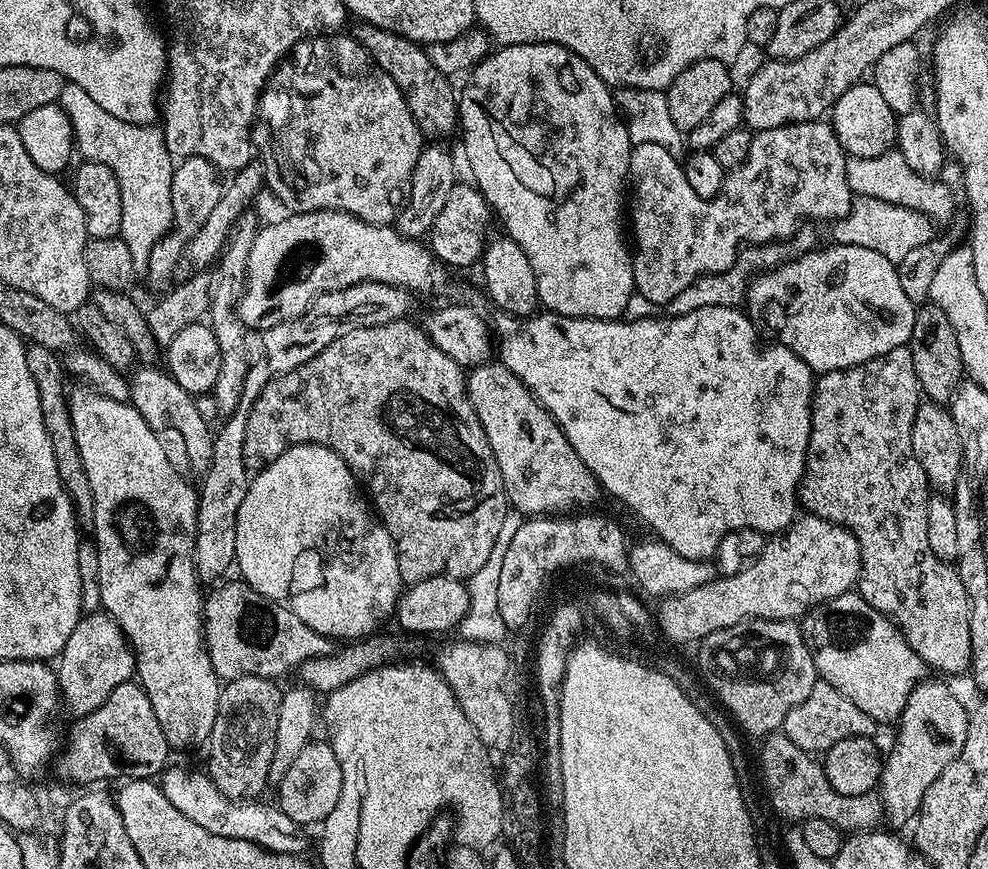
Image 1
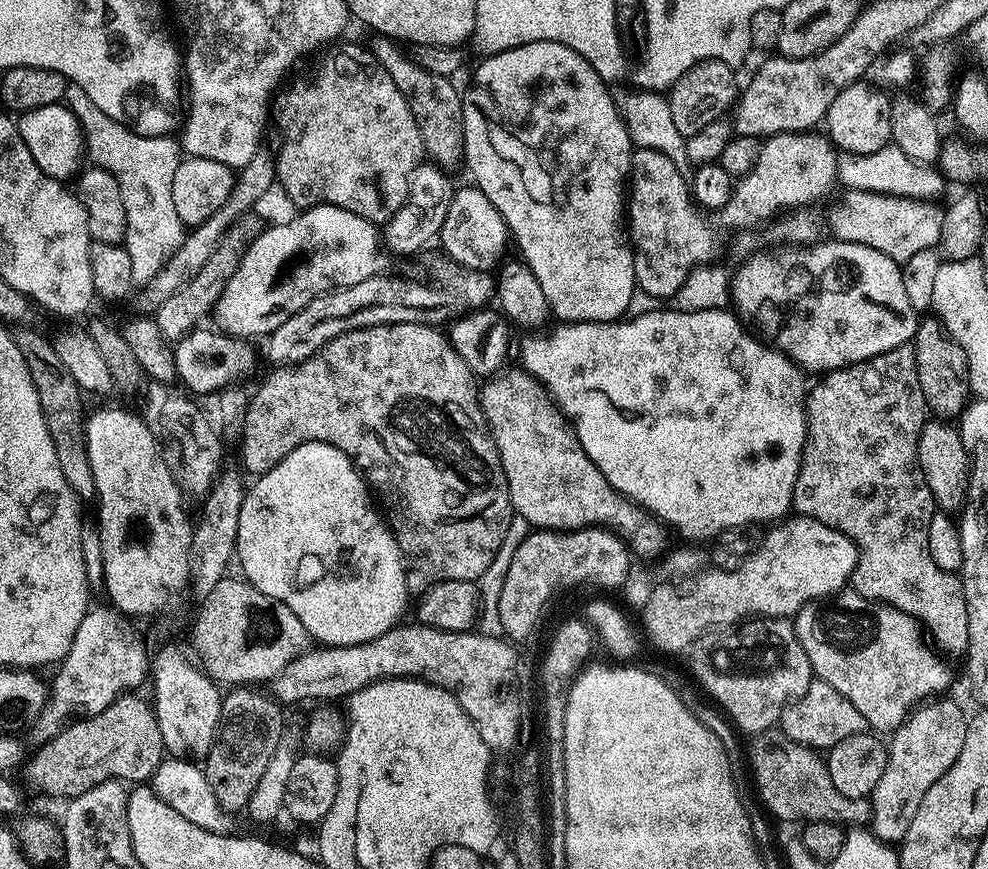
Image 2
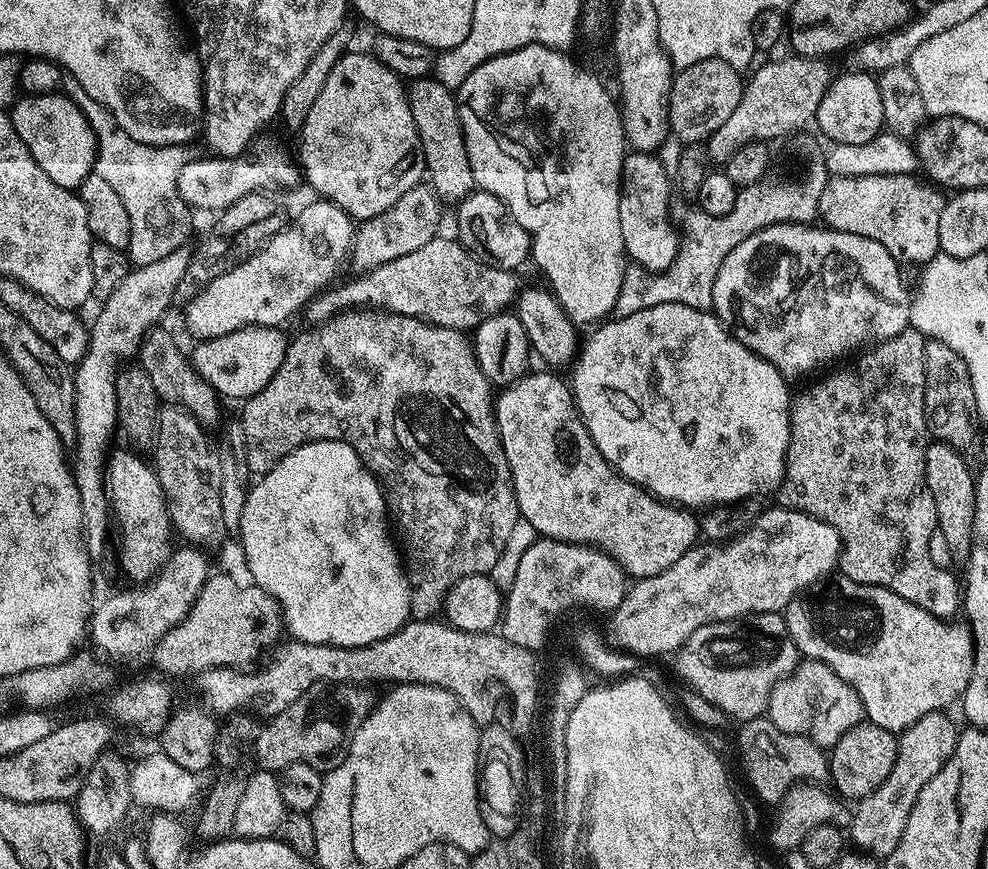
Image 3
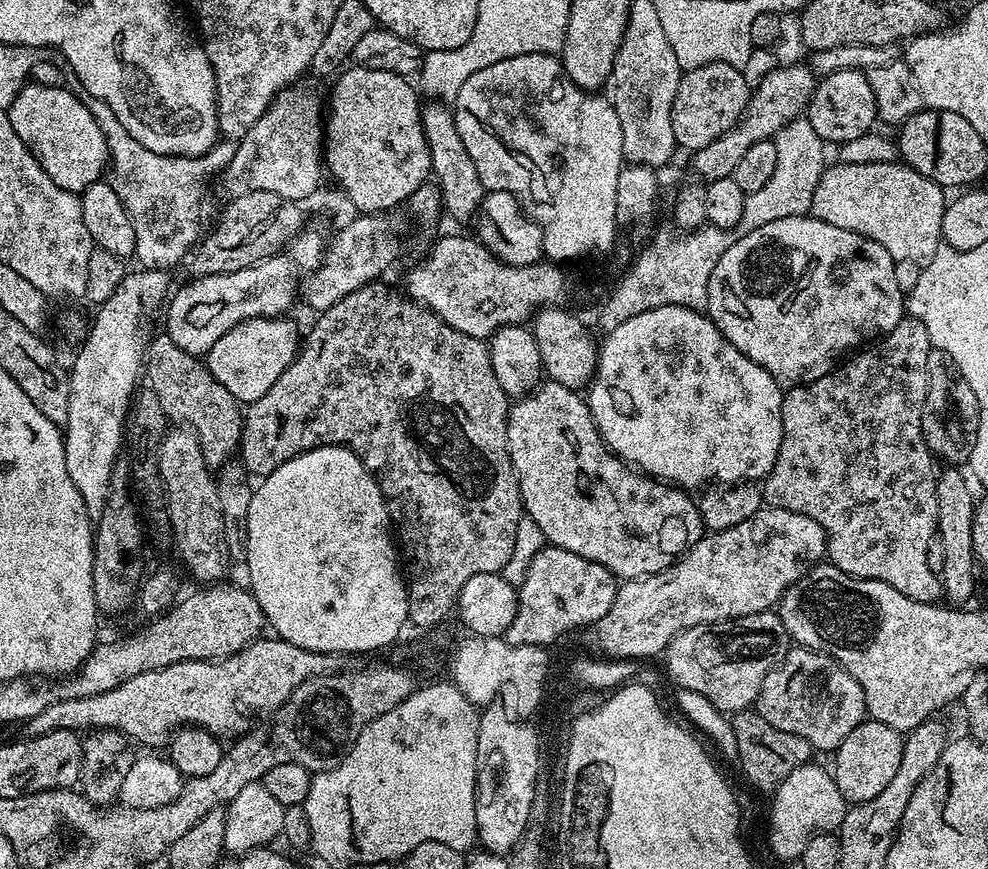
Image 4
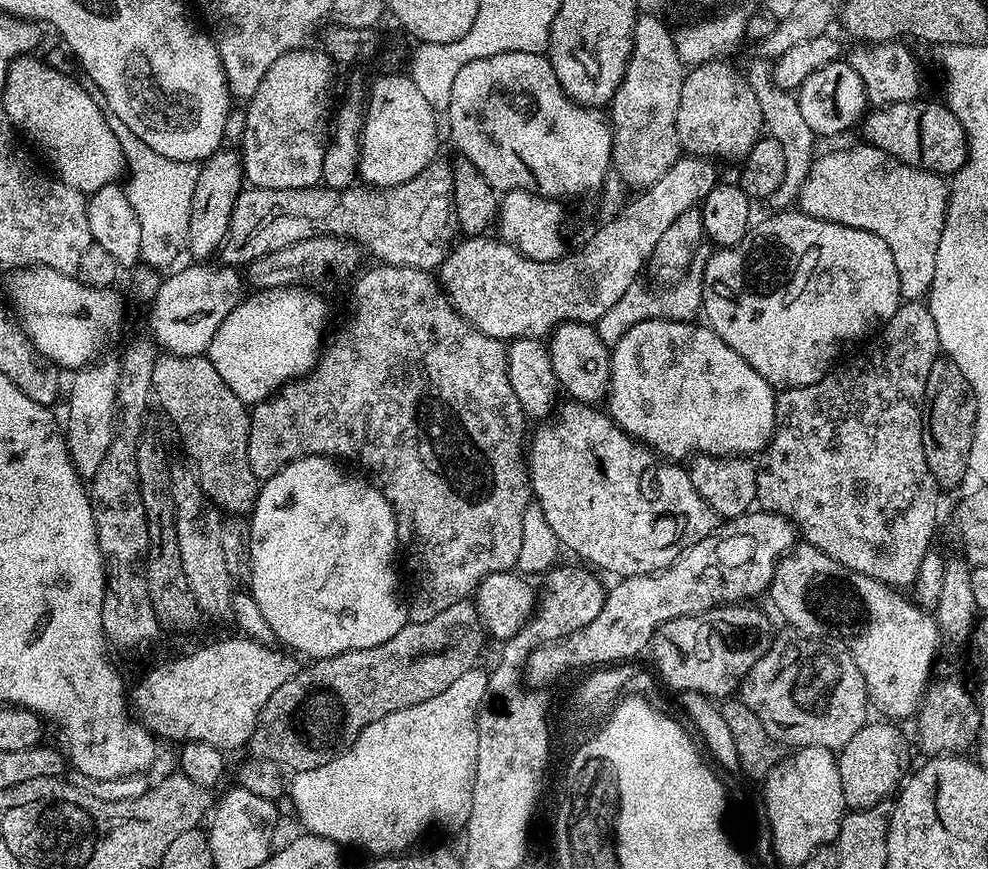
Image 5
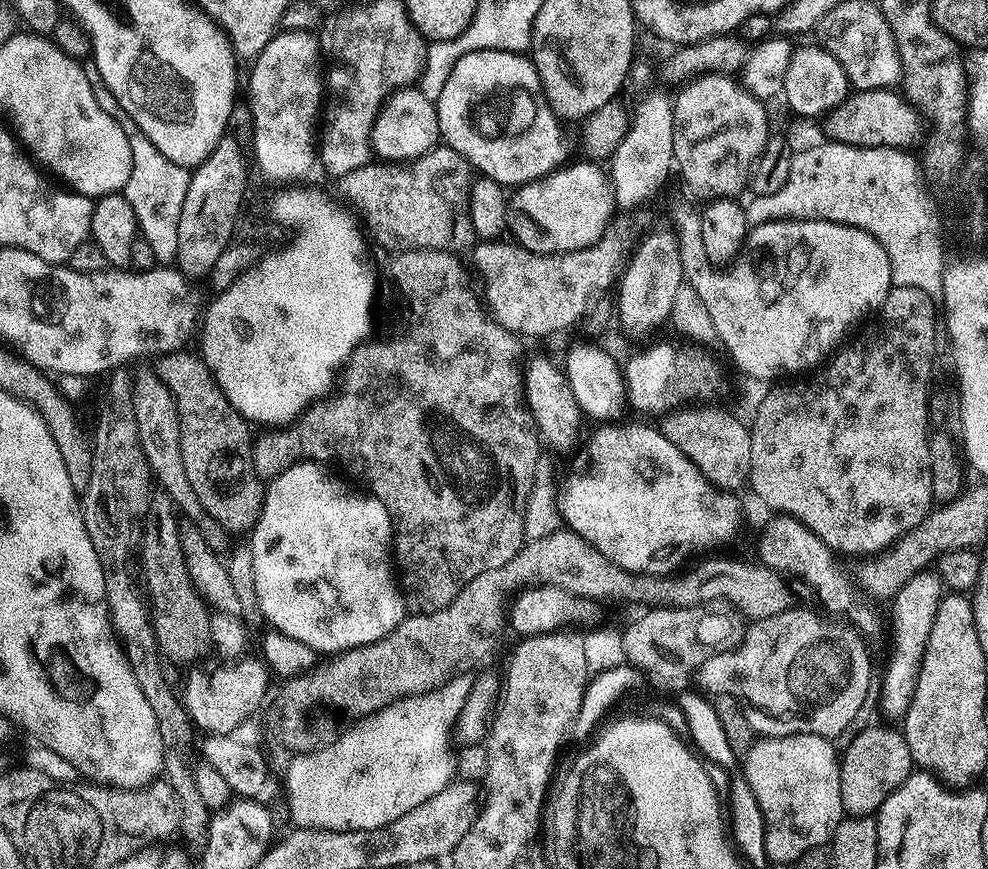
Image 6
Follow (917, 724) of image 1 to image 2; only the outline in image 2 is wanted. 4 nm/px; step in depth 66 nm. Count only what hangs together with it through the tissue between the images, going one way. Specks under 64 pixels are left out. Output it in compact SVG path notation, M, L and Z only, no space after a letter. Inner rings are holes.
M944 699L921 703L891 733L892 741L887 741L888 761L870 795L870 831L886 844L903 840L914 814L918 814L918 805L926 798L926 790L954 766L954 758L962 751L968 716L954 701Z

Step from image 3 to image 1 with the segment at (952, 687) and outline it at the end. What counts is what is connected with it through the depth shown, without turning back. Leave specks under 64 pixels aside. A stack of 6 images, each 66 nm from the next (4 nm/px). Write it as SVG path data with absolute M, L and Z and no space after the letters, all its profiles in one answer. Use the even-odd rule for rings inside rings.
M857 591L844 593L848 597L848 610L860 610L862 614L870 616L870 632L868 640L864 640L856 650L826 650L820 654L815 662L819 679L830 686L834 686L844 697L849 698L854 706L858 706L877 724L897 721L904 712L905 704L913 690L923 683L928 674L928 667L921 656L909 645L903 631L896 622L887 618L882 620L870 612L865 599Z

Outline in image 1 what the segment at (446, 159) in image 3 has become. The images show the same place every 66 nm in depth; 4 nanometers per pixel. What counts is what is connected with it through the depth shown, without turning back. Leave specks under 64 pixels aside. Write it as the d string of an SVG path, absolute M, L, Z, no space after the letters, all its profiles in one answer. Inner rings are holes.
M357 23L355 43L361 44L364 51L368 53L371 63L377 64L382 70L386 70L386 74L390 74L390 78L394 78L394 82L398 86L398 90L402 90L402 98L406 98L408 109L414 119L416 125L420 128L421 137L428 136L448 136L458 128L458 92L454 87L453 81L449 77L442 74L442 70L438 70L438 66L434 66L434 62L430 62L427 51L421 45L415 44L413 40L407 40L404 36L399 36L393 32L382 30L373 24Z

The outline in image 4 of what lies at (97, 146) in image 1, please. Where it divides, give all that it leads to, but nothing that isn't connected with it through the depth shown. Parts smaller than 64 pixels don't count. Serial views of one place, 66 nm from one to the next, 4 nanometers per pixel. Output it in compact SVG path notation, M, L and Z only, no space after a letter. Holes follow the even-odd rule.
M85 95L83 101L108 142L110 183L114 194L122 198L136 230L135 259L141 260L145 269L172 270L187 252L189 255L193 251L201 235L200 195L204 192L204 183L208 176L219 173L234 158L237 145L224 138L198 157L154 154L154 150L146 150L138 138L130 138L126 126L118 122L114 110L110 110L102 98Z

